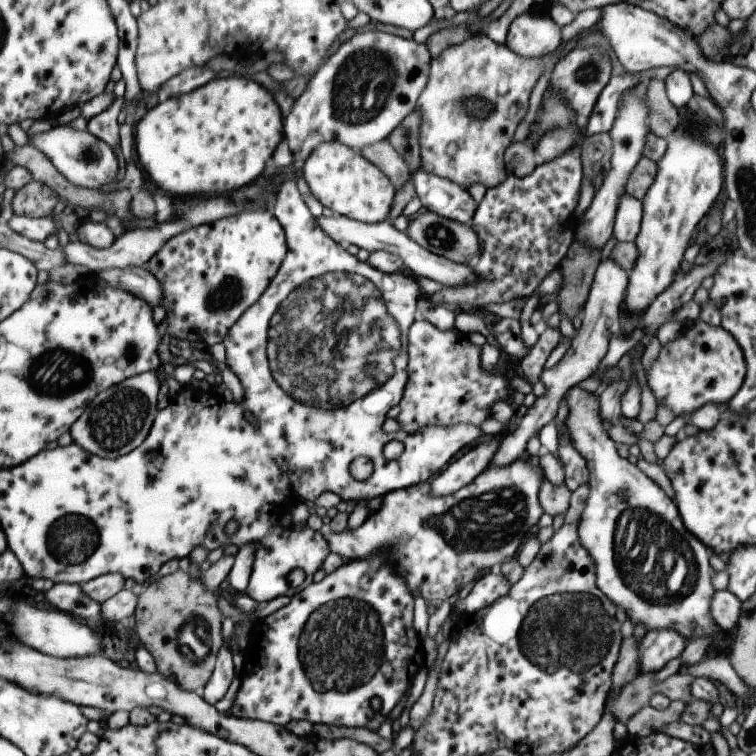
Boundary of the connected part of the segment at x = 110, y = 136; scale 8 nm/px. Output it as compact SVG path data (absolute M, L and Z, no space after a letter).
M124 96L115 97L111 106L87 121L87 132L96 139L105 141L109 148L119 144L118 124L123 117L121 103Z

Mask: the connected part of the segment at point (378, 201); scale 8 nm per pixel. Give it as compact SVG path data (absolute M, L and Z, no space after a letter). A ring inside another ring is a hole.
M323 142L305 159L302 177L321 206L326 206L333 213L369 224L387 221L394 186L358 150L347 148L340 142Z

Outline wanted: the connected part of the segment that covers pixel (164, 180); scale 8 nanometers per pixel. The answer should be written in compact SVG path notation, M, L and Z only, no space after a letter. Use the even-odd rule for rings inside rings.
M230 77L213 78L199 90L158 102L143 114L135 126L132 136L134 160L139 162L145 176L170 198L201 194L211 196L237 190L253 182L263 172L267 158L283 138L283 118L271 96L251 79Z

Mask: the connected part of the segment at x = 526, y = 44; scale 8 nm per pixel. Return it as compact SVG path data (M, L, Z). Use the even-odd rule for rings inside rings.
M531 9L513 18L503 42L513 53L528 58L555 53L559 44L559 26L539 9Z

